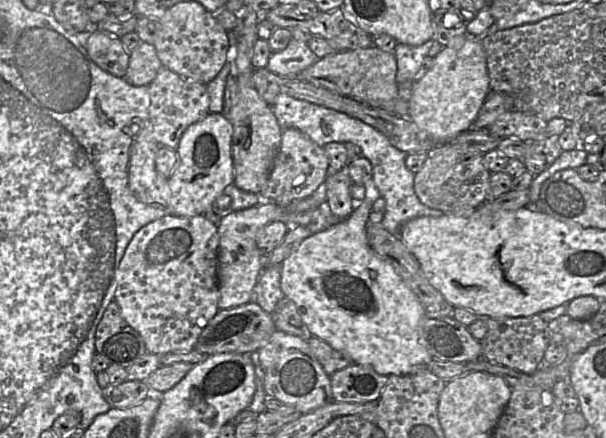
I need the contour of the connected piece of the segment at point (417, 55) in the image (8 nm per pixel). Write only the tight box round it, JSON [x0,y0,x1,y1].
[393,39,434,94]

